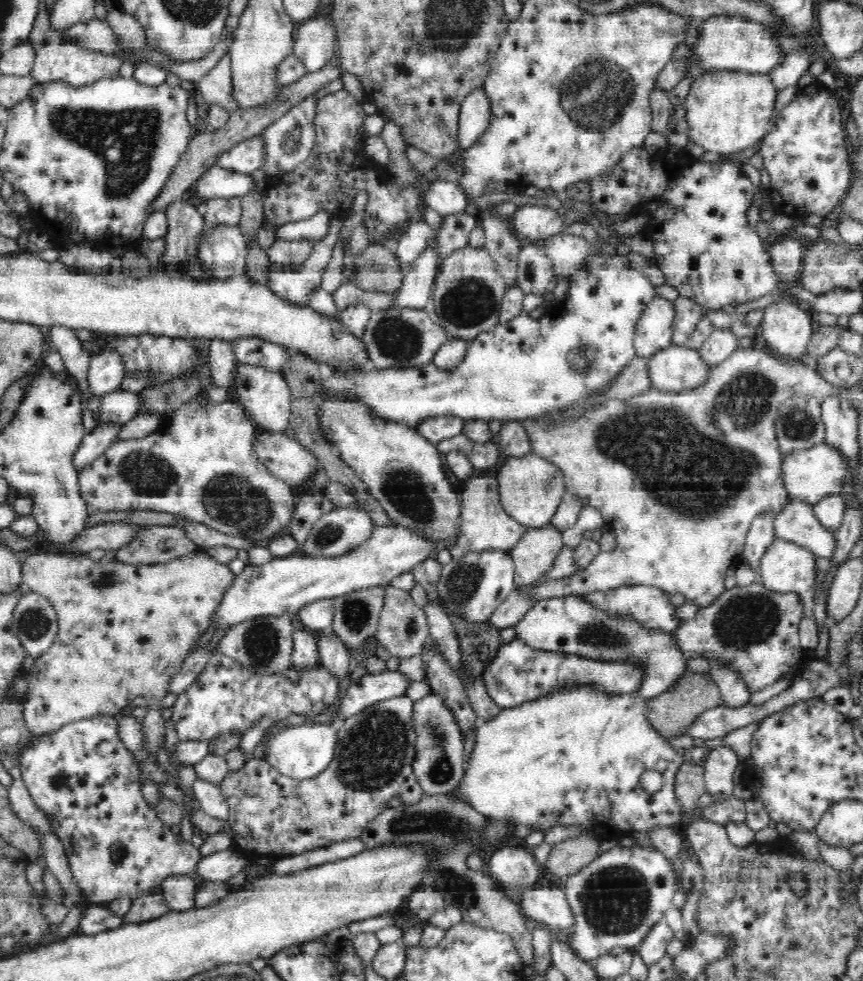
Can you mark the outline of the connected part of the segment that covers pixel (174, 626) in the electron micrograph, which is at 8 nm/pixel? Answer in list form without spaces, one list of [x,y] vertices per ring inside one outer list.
[[[200,547],[200,552],[184,556],[180,560],[153,564],[153,566],[126,566],[126,563],[119,561],[116,557],[108,557],[106,555],[100,558],[100,560],[94,560],[94,558],[90,558],[88,553],[84,553],[84,556],[79,556],[79,554],[78,556],[67,556],[67,554],[55,552],[41,553],[40,555],[29,553],[20,555],[19,559],[21,559],[20,570],[22,571],[23,584],[26,584],[25,590],[34,591],[35,594],[42,595],[49,605],[55,608],[58,615],[58,636],[56,636],[56,641],[48,648],[46,654],[42,654],[42,656],[38,656],[34,660],[34,666],[30,668],[32,675],[28,692],[29,702],[25,706],[23,723],[26,723],[26,727],[28,727],[30,732],[41,736],[52,731],[58,731],[69,724],[77,723],[78,720],[92,719],[94,716],[114,717],[124,709],[128,700],[132,700],[136,696],[144,696],[146,698],[144,704],[148,711],[147,716],[143,719],[144,744],[142,744],[142,747],[150,755],[150,758],[157,760],[158,748],[165,735],[162,701],[169,692],[169,683],[178,674],[183,660],[186,659],[186,655],[193,650],[198,640],[206,632],[206,628],[210,626],[211,616],[214,616],[214,612],[218,610],[226,590],[234,582],[234,572],[226,565],[218,564],[218,561],[210,555],[210,551],[206,547]]]

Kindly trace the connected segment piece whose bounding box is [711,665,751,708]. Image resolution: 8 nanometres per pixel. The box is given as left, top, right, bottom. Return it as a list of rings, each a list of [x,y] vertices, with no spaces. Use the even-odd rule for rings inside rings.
[[[713,665],[711,678],[720,691],[722,706],[740,708],[751,702],[750,691],[742,683],[742,679],[732,671],[720,671],[716,665]]]

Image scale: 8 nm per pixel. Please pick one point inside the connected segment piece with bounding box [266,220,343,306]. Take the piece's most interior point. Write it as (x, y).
(296, 285)

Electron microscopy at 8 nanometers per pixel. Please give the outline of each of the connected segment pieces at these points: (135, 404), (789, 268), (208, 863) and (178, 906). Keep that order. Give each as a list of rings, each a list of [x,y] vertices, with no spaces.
[[[118,387],[117,390],[110,391],[101,399],[99,417],[95,417],[96,426],[102,427],[106,424],[122,426],[138,415],[140,408],[142,408],[140,391],[126,391],[126,389]]]
[[[788,231],[772,244],[769,252],[771,263],[782,282],[797,280],[802,270],[804,252],[804,242],[788,234]]]
[[[228,848],[208,856],[202,855],[196,872],[206,881],[225,883],[231,876],[243,872],[248,864],[248,860]]]
[[[172,876],[162,882],[162,894],[172,911],[190,911],[196,907],[196,882],[187,876]]]

